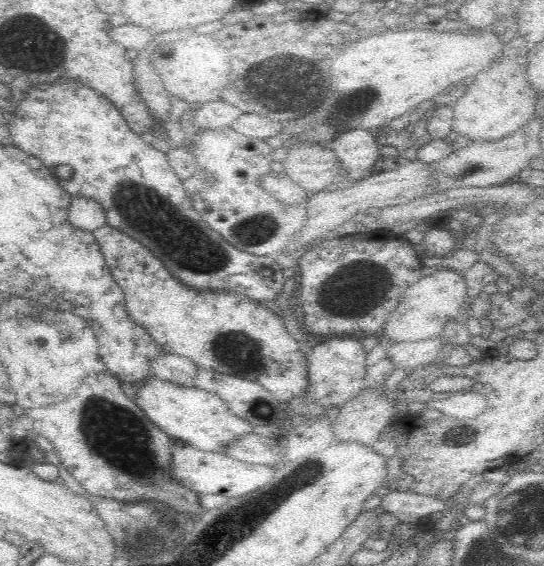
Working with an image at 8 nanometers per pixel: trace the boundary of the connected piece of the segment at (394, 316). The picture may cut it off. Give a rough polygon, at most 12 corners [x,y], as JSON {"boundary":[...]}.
{"boundary":[[428,269],[384,322],[397,342],[443,337],[467,300],[463,274]]}

